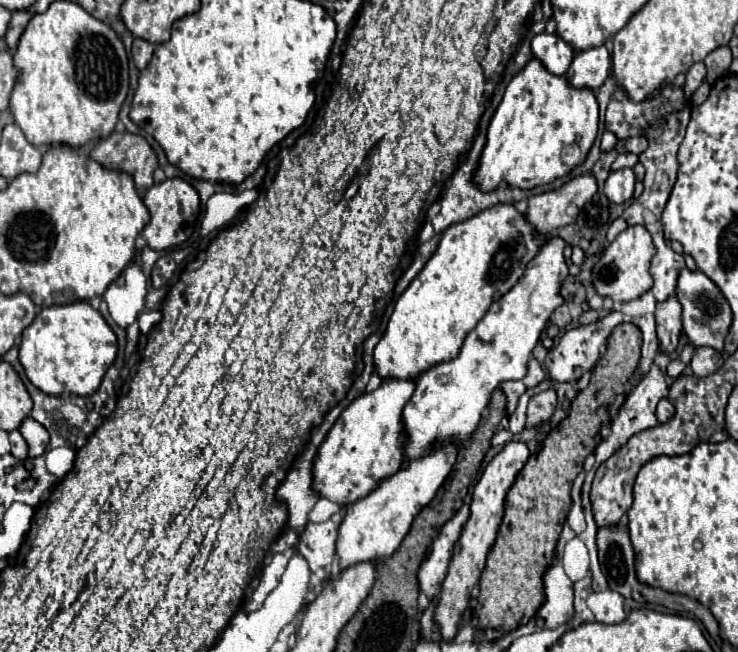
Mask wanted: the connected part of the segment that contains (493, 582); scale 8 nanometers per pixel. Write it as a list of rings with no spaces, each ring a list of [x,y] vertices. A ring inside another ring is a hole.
[[[633,323],[617,325],[609,337],[605,355],[593,369],[589,385],[579,391],[569,415],[563,419],[563,423],[559,423],[555,431],[545,437],[537,457],[525,463],[513,487],[509,489],[503,523],[499,527],[495,545],[487,555],[487,565],[479,581],[481,593],[475,607],[479,629],[493,627],[501,633],[509,633],[519,625],[525,625],[537,613],[539,605],[543,605],[543,575],[549,567],[549,559],[553,557],[559,533],[571,509],[573,479],[583,471],[585,457],[595,451],[599,443],[599,431],[603,423],[609,421],[609,405],[619,393],[623,393],[623,385],[635,373],[639,357],[639,327]]]

